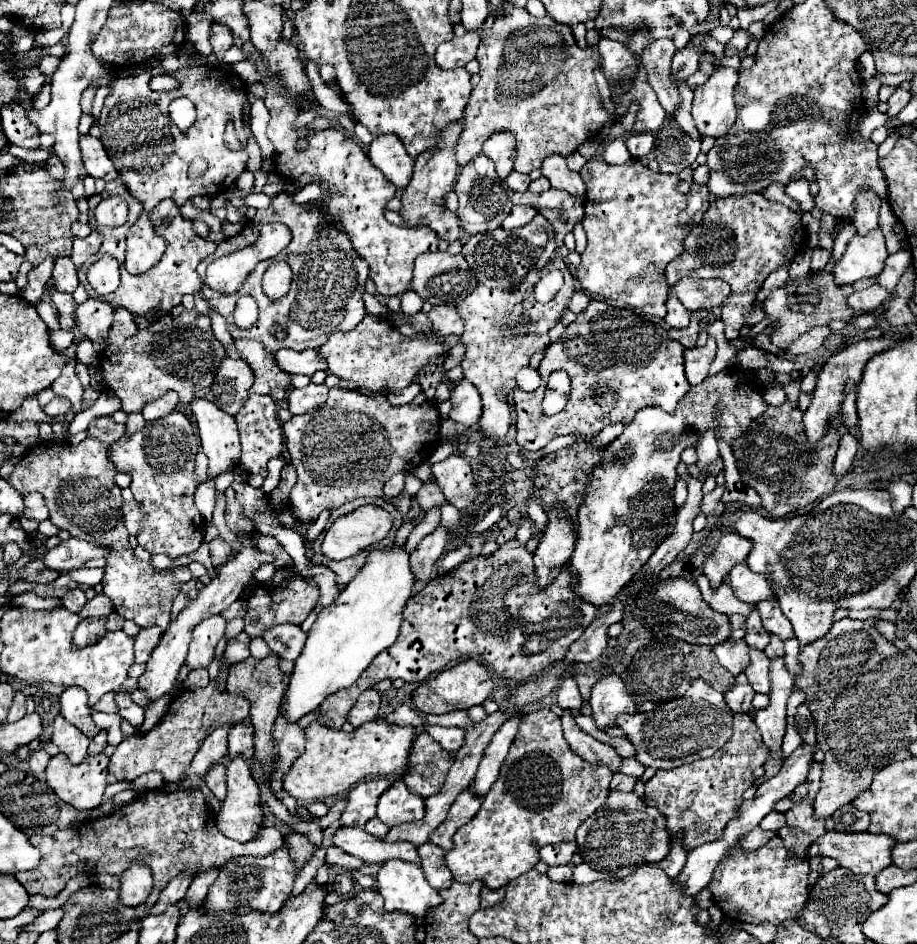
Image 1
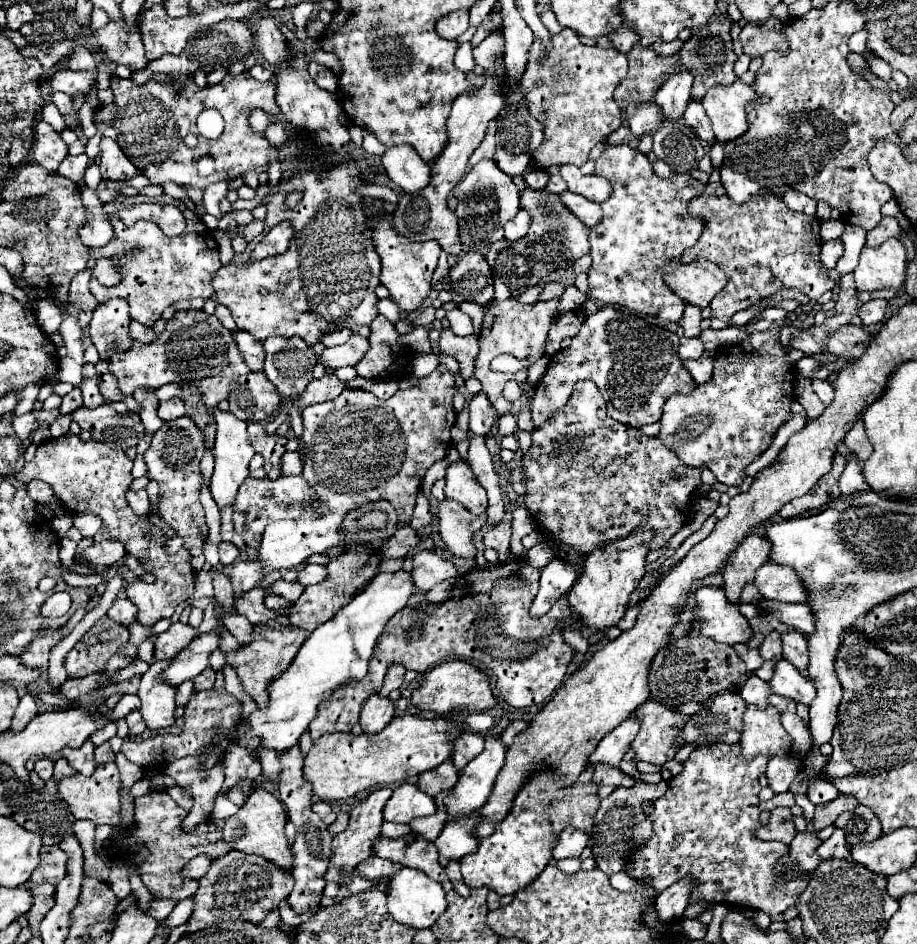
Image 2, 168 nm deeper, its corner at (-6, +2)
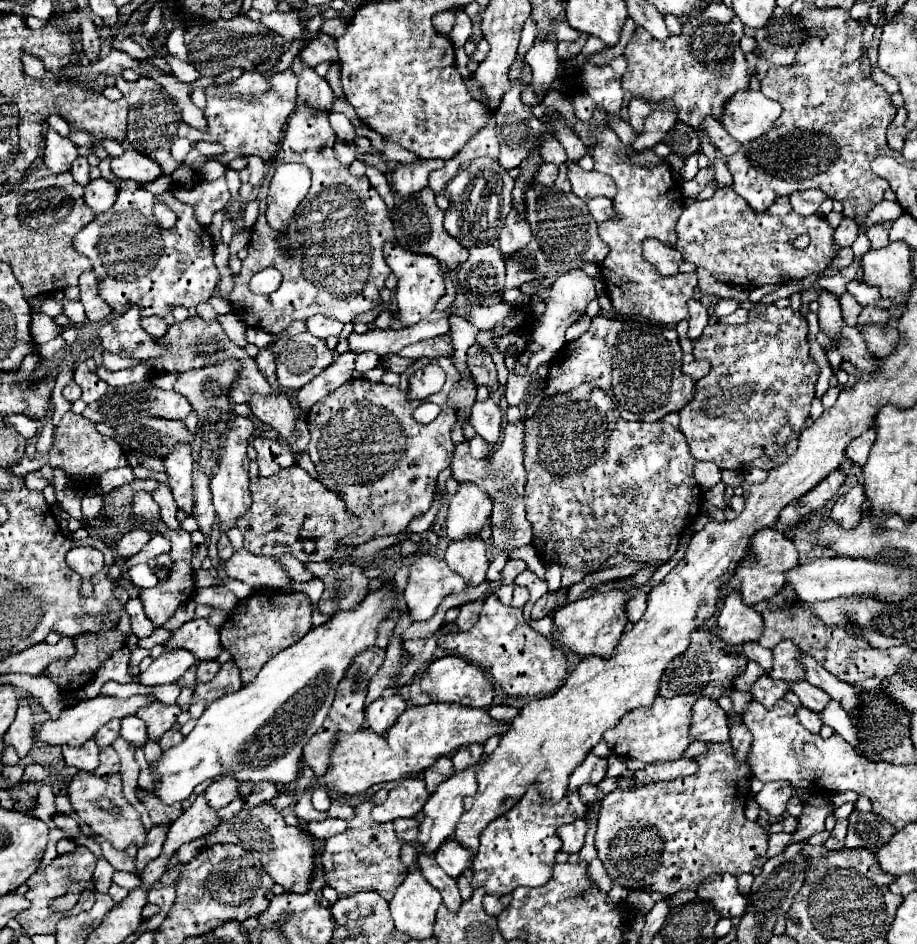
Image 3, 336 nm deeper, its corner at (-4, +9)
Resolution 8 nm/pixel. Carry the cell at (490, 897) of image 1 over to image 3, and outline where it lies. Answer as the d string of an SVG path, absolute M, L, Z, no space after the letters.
M486 894L484 896L484 908L490 916L498 916L506 906L510 904L510 894L506 896L492 896L492 894Z

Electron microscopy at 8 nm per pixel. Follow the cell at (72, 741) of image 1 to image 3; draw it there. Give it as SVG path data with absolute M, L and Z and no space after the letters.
M88 740L86 744L72 748L72 746L62 746L62 754L68 766L76 766L78 770L92 772L98 766L98 746L94 740Z

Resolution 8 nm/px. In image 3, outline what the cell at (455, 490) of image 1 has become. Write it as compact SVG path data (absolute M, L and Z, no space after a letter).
M460 484L458 492L448 502L446 534L450 540L474 536L488 522L492 512L490 496L476 488L476 484Z

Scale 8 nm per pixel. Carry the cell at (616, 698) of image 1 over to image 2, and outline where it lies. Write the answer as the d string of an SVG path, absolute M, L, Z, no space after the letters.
M634 717L626 719L614 731L604 735L604 739L598 743L598 747L588 757L588 765L606 763L608 767L618 767L636 733L638 733L638 721Z

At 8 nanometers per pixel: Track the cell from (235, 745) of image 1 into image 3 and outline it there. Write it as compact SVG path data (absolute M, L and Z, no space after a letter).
M220 776L220 780L214 780L208 788L206 788L206 802L208 806L212 806L214 810L230 804L234 798L238 798L238 786L242 782L240 780L232 780L232 776Z

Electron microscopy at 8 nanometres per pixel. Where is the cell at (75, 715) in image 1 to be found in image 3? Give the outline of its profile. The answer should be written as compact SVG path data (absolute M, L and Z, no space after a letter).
M114 720L114 722L104 724L104 726L96 732L94 740L96 740L96 744L98 744L100 748L106 748L106 746L110 746L110 744L116 740L118 732L120 732L120 720Z

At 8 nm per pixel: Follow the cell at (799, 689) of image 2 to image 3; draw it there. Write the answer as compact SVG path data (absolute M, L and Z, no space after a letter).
M796 680L796 682L792 682L792 684L790 684L790 690L800 698L802 706L810 708L812 712L820 712L820 710L826 706L826 702L830 700L830 696L828 696L824 690L808 684L806 680Z

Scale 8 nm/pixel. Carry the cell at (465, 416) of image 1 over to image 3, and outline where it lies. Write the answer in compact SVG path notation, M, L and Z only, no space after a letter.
M488 398L484 402L476 400L476 404L472 406L472 412L470 412L470 424L486 442L496 444L500 438L500 422L502 422L500 416L502 416L502 412L492 398Z

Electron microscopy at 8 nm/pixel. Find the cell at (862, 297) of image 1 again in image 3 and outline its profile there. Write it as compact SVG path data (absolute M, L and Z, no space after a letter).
M866 304L862 306L862 312L858 316L858 326L862 324L886 324L888 322L888 310L876 306L876 304Z

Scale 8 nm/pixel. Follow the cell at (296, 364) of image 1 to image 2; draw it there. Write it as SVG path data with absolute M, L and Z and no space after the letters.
M352 335L344 345L338 347L328 347L324 349L324 353L320 355L326 363L326 367L336 369L336 367L354 367L370 349L370 341L362 335Z

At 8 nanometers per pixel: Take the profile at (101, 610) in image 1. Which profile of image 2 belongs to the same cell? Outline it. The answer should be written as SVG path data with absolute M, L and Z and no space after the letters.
M118 597L118 599L112 603L112 607L110 607L110 611L108 611L108 617L112 617L116 623L128 627L128 625L136 623L136 613L138 613L138 609L134 607L134 603L130 603L130 599Z

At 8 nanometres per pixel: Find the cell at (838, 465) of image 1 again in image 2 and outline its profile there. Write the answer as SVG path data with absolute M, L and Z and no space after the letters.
M850 455L850 461L840 477L840 491L842 491L842 497L848 497L852 493L862 493L866 491L868 485L864 481L864 475L862 475L862 469L858 465L858 459L854 459L854 455Z

